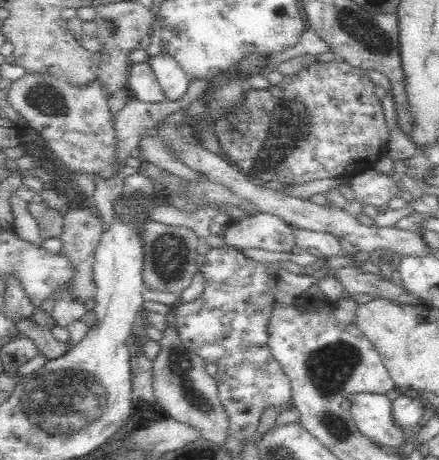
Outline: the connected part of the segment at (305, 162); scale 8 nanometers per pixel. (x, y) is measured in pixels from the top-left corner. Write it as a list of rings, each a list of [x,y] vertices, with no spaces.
[[[332,60],[330,62],[315,62],[308,68],[303,68],[300,72],[292,76],[285,76],[282,82],[271,87],[270,90],[253,90],[249,93],[249,103],[247,109],[239,117],[227,117],[227,120],[220,121],[217,127],[213,127],[213,135],[217,137],[220,145],[223,147],[221,154],[224,155],[245,175],[256,181],[298,181],[307,183],[314,179],[327,179],[334,176],[352,176],[370,169],[380,161],[388,151],[389,143],[389,125],[383,113],[383,105],[374,93],[375,84],[370,80],[362,68],[353,67],[350,63],[343,60]]]

